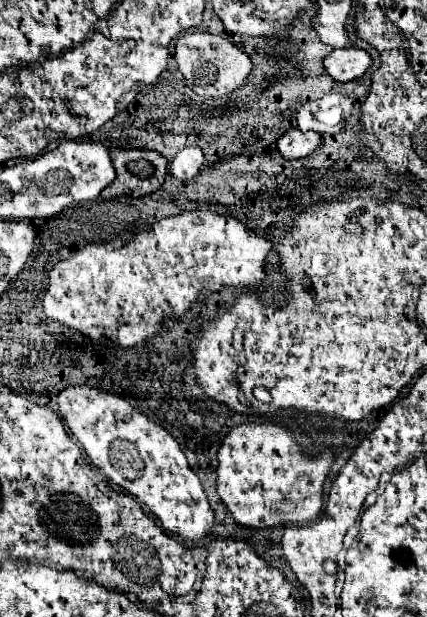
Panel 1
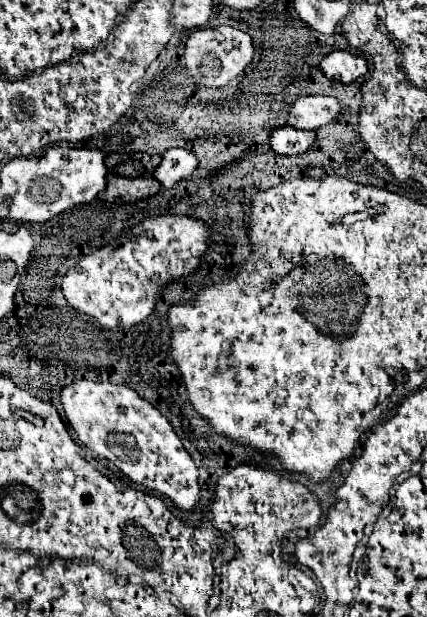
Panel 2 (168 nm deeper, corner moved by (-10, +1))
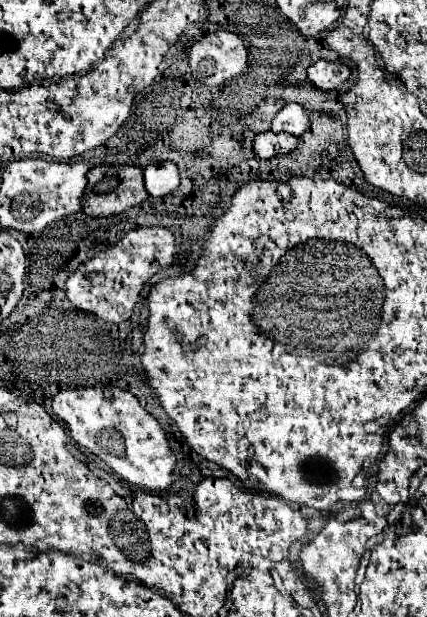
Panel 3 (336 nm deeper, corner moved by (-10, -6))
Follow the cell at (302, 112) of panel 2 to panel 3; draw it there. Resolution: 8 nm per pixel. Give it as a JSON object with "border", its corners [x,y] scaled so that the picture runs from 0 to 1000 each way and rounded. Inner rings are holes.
{"border":[[[674,167],[646,183],[646,190],[632,203],[632,212],[637,216],[660,216],[665,212],[665,216],[679,216],[689,222],[703,222],[703,216],[717,212],[721,203],[726,199],[721,199],[717,177],[698,167]]]}

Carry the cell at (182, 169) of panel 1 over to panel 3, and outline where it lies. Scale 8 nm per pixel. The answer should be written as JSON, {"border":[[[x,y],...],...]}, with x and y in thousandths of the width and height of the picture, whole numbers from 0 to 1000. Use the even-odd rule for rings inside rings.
{"border":[[[403,261],[351,267],[337,274],[337,297],[342,297],[347,316],[384,319],[422,300],[417,271]]]}

